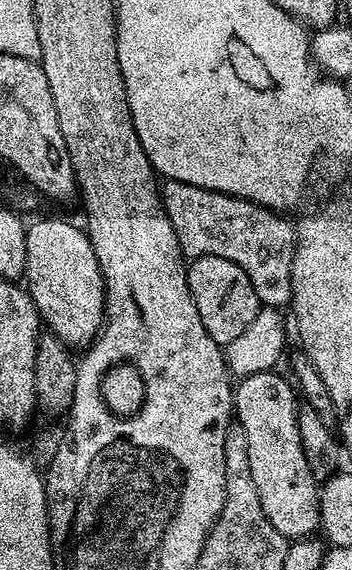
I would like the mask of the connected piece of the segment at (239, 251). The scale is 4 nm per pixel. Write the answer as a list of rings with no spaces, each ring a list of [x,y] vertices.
[[[164,180],[161,185],[163,206],[169,215],[169,223],[173,223],[173,231],[177,231],[179,246],[184,258],[194,259],[205,255],[217,255],[221,259],[229,259],[249,275],[249,283],[253,283],[253,291],[257,291],[260,302],[264,306],[287,307],[291,304],[291,267],[295,250],[295,225],[287,222],[286,216],[266,205],[254,205],[243,197],[230,197],[227,193],[218,193],[212,189],[193,187],[189,183]]]

